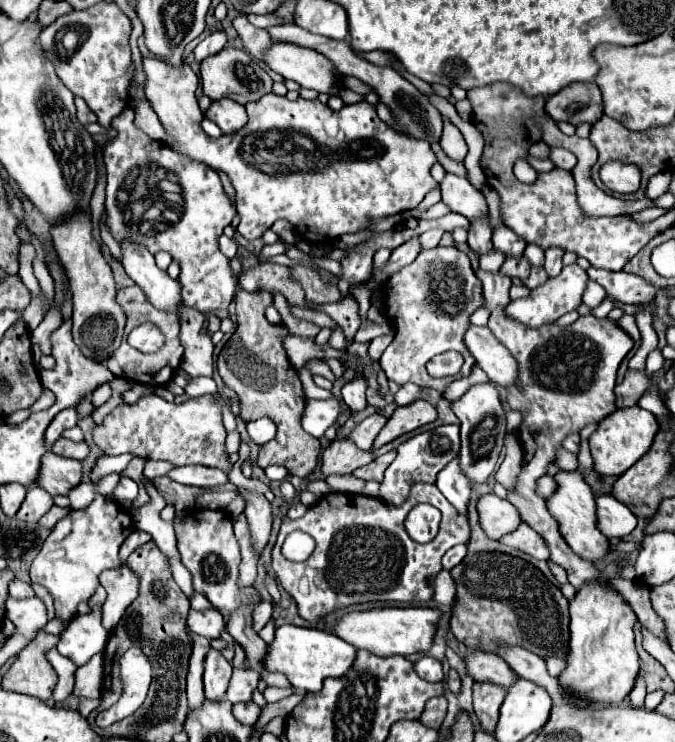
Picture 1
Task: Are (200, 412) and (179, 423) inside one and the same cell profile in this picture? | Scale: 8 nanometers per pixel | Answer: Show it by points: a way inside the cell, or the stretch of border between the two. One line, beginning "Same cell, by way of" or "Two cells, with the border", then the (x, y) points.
Same cell, by way of (191, 423)

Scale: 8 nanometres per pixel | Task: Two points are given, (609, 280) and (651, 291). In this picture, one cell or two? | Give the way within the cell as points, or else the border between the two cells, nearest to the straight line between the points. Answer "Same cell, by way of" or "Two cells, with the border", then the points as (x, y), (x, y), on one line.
Same cell, by way of (610, 289), (636, 283)

